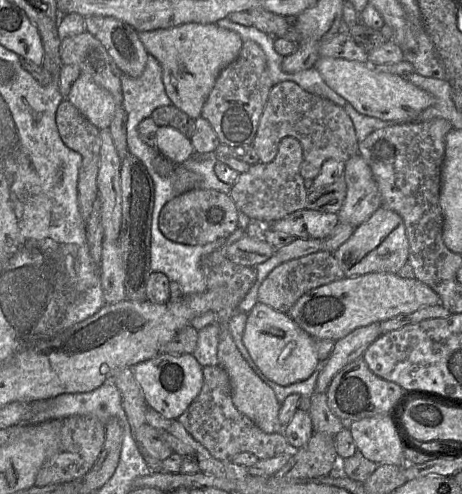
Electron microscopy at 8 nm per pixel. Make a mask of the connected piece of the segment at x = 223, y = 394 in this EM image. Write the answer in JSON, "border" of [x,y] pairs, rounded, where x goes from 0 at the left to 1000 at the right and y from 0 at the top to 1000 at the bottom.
{"border":[[[476,739],[439,743],[435,791],[409,824],[383,846],[383,852],[472,931],[498,933],[509,921],[524,915],[545,917],[561,931],[567,931],[630,911],[610,874],[569,874],[509,826],[502,814],[502,789],[494,757]]]}

